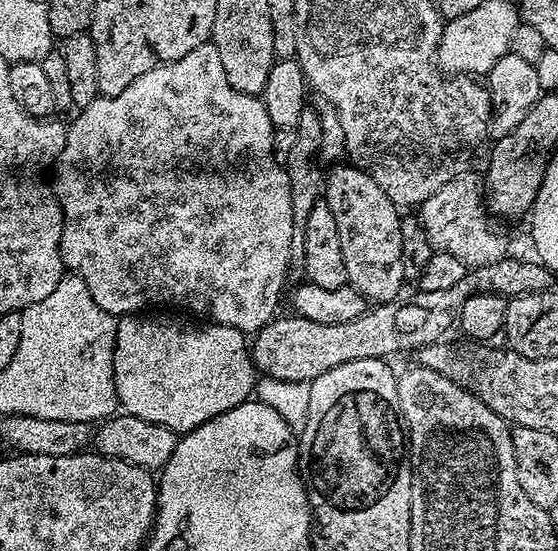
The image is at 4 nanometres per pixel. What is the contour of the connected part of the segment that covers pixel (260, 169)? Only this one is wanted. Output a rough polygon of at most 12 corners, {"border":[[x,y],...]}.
{"border":[[206,43],[97,96],[61,258],[114,317],[256,334],[295,250],[260,96]]}

